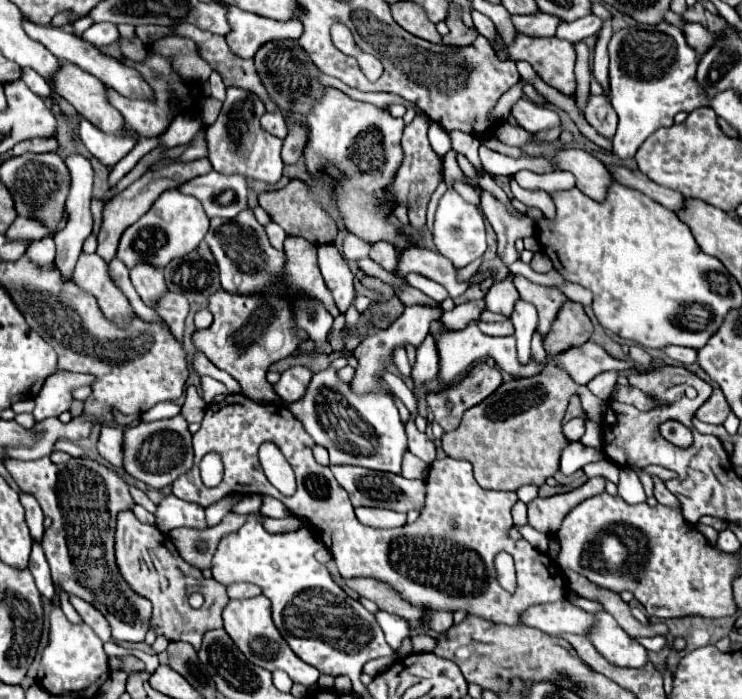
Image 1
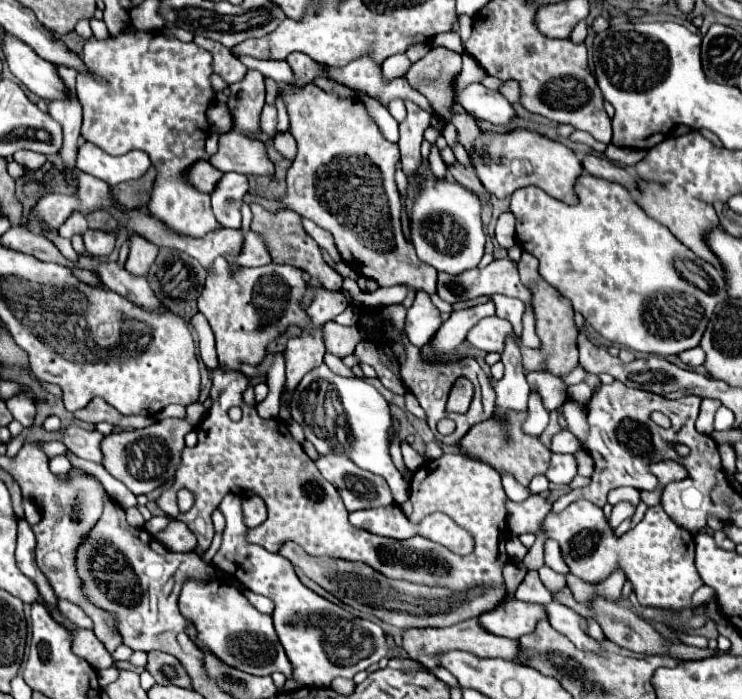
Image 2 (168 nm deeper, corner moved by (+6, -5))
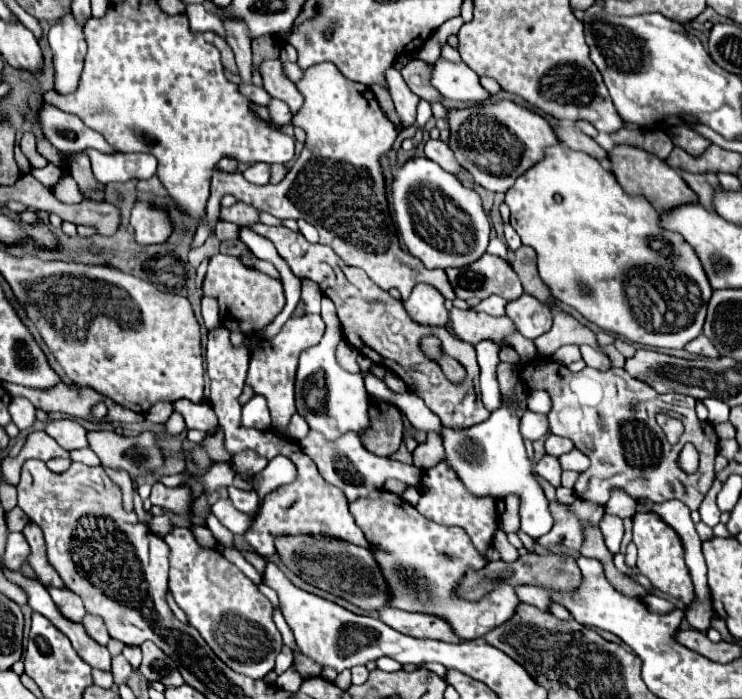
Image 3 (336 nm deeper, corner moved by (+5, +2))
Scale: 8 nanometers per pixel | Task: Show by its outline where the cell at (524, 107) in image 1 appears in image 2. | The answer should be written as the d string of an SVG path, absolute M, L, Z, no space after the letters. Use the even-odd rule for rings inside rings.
M478 82L468 84L464 90L460 90L454 96L454 100L470 116L492 122L492 124L500 124L500 126L508 124L512 114L514 114L512 104L508 104L508 100L502 94L498 94L494 90L488 90Z

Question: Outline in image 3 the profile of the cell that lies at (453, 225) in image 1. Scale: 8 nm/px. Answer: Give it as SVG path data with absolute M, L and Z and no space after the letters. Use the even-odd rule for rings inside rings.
M413 157L401 165L399 173L391 181L391 207L397 221L399 235L411 255L421 259L427 269L447 269L447 267L465 267L477 261L489 243L489 219L483 211L483 201L477 191L467 189L459 183L459 179L445 169L441 169L435 161L427 157Z

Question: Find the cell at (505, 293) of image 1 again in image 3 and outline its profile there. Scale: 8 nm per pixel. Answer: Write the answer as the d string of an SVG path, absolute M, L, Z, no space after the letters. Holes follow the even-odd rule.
M523 293L519 299L509 301L505 311L521 335L527 339L535 339L551 329L551 309L527 293Z

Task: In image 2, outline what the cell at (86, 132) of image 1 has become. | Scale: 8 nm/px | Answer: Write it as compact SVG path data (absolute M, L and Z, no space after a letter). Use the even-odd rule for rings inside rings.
M84 142L78 150L78 158L74 164L78 170L88 172L110 186L120 182L138 180L150 168L150 158L144 152L128 152L124 156L110 156L92 142Z

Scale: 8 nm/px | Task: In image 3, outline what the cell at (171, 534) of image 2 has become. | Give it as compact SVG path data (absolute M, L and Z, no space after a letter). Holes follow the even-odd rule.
M173 527L163 539L171 549L169 589L175 603L187 613L189 623L235 673L253 679L267 675L281 651L281 633L271 619L271 601L219 551L199 547L191 529Z

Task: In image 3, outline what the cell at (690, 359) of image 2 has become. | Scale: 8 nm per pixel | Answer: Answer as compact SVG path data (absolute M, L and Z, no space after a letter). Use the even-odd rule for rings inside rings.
M699 335L699 337L693 339L691 343L687 343L685 349L687 349L689 353L693 353L693 355L703 355L703 357L711 357L711 359L719 357L719 355L717 355L717 349L713 347L713 343L709 343L709 339L705 339L705 335Z

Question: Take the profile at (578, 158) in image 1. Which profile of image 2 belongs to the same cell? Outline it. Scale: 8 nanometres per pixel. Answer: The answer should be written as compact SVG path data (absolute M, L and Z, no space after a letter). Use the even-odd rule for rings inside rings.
M514 128L510 132L482 130L480 138L476 138L468 154L478 180L482 182L486 192L494 194L496 198L506 198L516 188L532 184L564 204L576 204L572 188L576 182L576 174L580 176L584 168L570 148L548 136L524 128Z

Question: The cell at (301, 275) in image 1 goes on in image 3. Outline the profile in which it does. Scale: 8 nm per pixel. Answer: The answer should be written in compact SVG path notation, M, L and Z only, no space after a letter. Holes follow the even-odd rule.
M213 255L207 265L207 273L201 285L203 297L215 297L221 307L221 325L231 333L253 335L263 331L285 307L285 293L279 279L269 277L263 271L245 267L239 257Z

